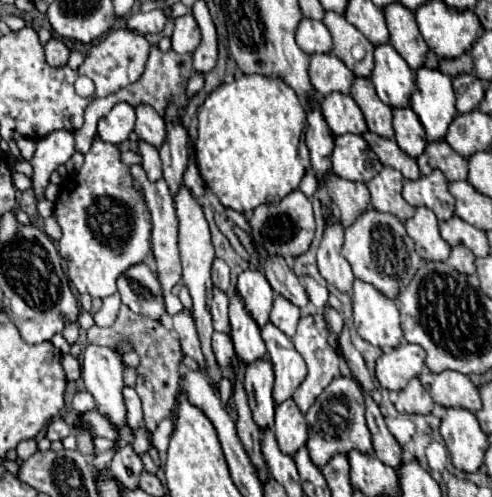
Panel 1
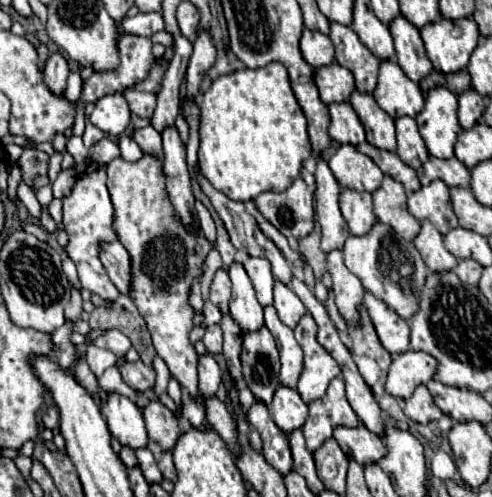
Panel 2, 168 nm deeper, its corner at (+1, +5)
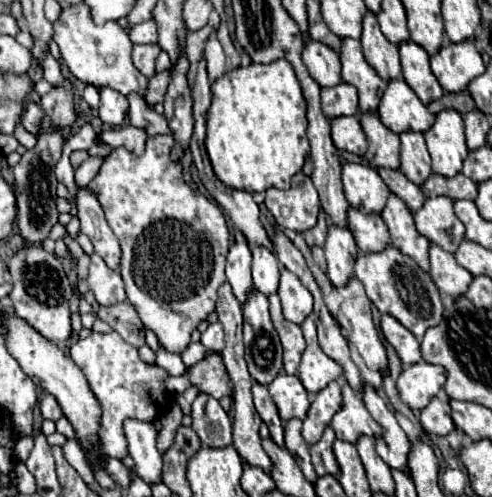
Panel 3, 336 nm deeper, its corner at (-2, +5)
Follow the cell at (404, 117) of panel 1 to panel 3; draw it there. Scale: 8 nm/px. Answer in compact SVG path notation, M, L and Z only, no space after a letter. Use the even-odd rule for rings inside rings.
M405 131L401 133L401 167L407 179L421 185L431 175L431 157L425 147L423 133Z

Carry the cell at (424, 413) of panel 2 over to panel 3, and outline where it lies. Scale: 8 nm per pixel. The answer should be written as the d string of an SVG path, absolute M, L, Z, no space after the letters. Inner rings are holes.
M433 397L429 405L421 409L419 421L427 433L435 433L435 435L447 435L449 431L455 429L453 419L449 415L449 407L437 397Z

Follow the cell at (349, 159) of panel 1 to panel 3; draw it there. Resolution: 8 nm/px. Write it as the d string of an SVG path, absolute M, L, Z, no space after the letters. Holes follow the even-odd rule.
M345 163L341 171L341 179L343 179L345 197L351 207L363 213L371 213L371 211L381 213L391 191L375 169L371 169L369 165Z

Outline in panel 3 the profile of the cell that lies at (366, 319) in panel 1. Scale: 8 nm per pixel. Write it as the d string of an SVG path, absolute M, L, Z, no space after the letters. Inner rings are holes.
M383 315L381 317L381 331L383 331L383 337L397 351L403 365L411 365L411 363L421 361L421 351L419 351L417 337L407 327L403 327L395 317Z

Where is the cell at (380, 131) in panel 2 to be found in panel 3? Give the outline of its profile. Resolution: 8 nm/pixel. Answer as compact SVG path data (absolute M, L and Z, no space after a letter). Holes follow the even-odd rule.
M359 111L359 121L369 141L369 149L365 153L369 163L399 169L399 135L387 129L377 113Z

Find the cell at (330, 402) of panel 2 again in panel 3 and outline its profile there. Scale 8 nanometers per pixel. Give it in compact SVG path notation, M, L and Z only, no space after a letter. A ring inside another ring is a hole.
M331 381L323 391L319 391L311 403L307 419L303 421L303 439L313 445L321 439L325 427L331 425L333 415L341 409L343 395L341 395L341 381Z

